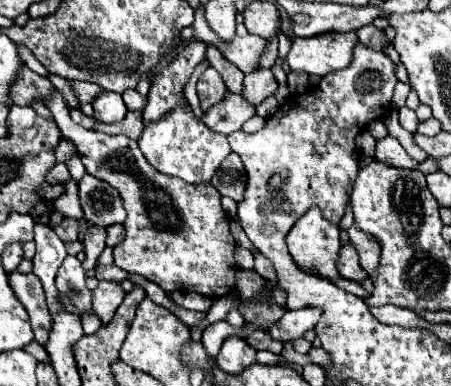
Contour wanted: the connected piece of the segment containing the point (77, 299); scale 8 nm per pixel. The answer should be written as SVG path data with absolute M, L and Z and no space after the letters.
M68 255L64 259L56 275L56 287L80 311L84 333L86 335L96 333L102 327L102 321L92 309L92 291L86 287L86 273L76 257Z

